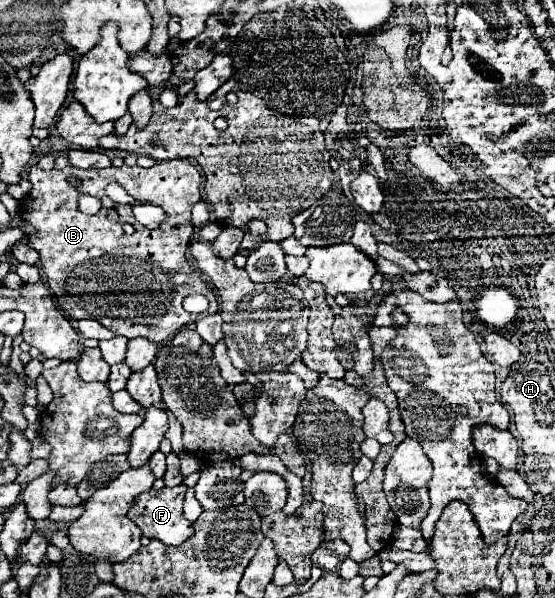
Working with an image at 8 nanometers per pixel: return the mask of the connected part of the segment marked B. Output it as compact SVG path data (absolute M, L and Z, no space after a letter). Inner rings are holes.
M166 160L166 162L158 162L152 168L140 168L140 166L126 166L122 164L120 168L110 166L106 170L106 178L110 182L120 182L122 186L136 186L136 198L140 198L142 202L160 206L166 212L164 222L154 228L148 230L146 226L140 226L140 222L136 222L134 214L132 214L132 206L120 206L114 204L102 190L102 170L80 170L80 168L72 168L66 166L64 170L42 170L38 168L38 164L32 164L28 170L28 180L32 182L32 190L20 200L18 212L22 216L22 220L26 220L32 228L34 234L30 236L30 246L38 250L40 254L40 264L42 264L42 272L48 280L48 286L52 288L52 292L58 298L58 306L64 312L66 318L70 320L80 320L80 318L90 318L90 320L98 320L102 326L106 326L108 330L112 330L114 334L126 336L126 338L136 338L136 336L144 336L156 344L172 338L180 328L186 326L188 320L198 320L198 314L190 314L182 308L182 300L188 294L204 294L210 300L210 308L206 310L206 314L216 314L218 312L218 302L216 302L216 294L210 286L210 282L202 280L202 276L188 264L186 260L186 250L188 250L188 242L192 238L194 226L192 226L192 206L200 200L200 182L202 182L202 174L200 168L196 164L190 164L190 160ZM74 174L82 180L80 188L74 188L66 182L66 176ZM86 192L90 196L96 196L102 200L102 210L96 216L86 216L80 212L78 208L78 196ZM114 208L118 212L118 220L112 222L108 218L108 210ZM130 222L134 226L134 234L126 236L122 232L122 224Z

